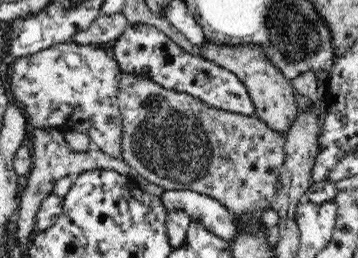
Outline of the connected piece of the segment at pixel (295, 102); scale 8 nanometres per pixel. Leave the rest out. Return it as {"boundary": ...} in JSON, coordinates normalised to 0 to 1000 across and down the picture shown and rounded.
{"boundary":[[[573,155],[556,174],[559,213],[578,236],[612,252],[651,283],[696,357],[712,411],[712,446],[751,492],[793,519],[835,426],[835,380],[810,310],[751,229],[729,174],[620,174],[601,159]]]}

